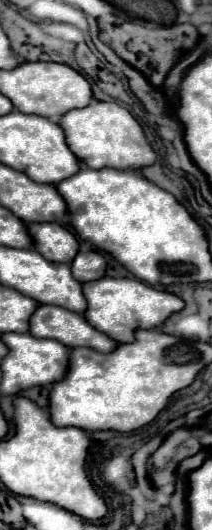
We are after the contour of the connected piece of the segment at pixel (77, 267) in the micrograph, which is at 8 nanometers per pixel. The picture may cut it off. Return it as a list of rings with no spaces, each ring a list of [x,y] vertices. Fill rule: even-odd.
[[[79,252],[79,256],[71,262],[71,272],[75,280],[79,280],[81,284],[103,278],[105,270],[107,270],[107,260],[99,252],[85,252],[85,254]]]

